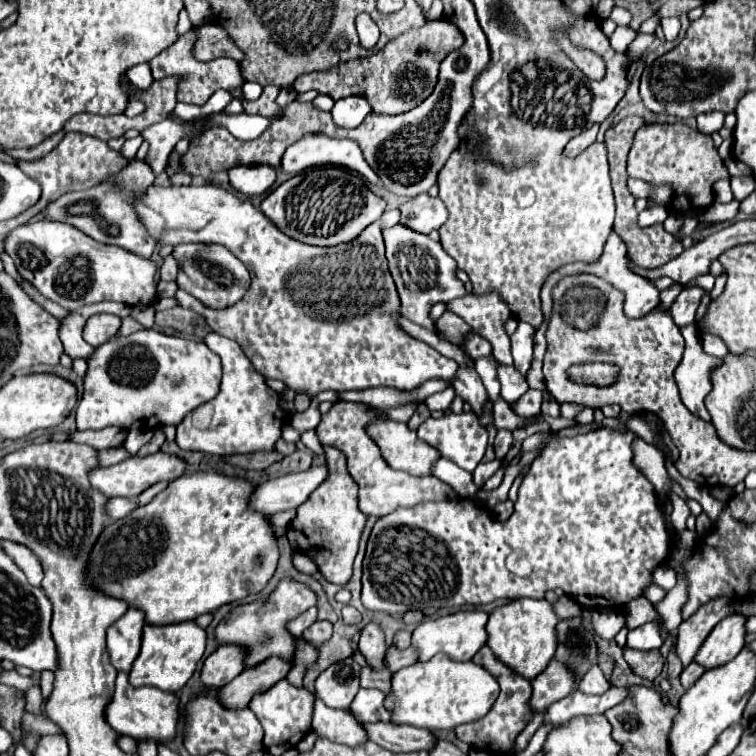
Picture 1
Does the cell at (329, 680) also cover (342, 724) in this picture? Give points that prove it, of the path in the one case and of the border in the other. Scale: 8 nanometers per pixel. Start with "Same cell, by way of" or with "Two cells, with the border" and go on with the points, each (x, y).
Two cells, with the border (316, 698), (319, 698), (320, 701), (323, 701), (327, 706), (329, 706), (329, 708), (349, 709)

